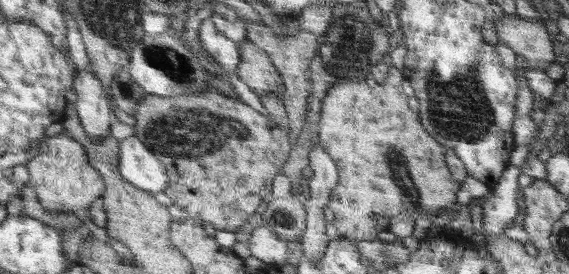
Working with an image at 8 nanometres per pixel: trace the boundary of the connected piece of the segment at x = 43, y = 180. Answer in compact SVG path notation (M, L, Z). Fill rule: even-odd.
M66 132L44 140L40 151L27 166L33 186L49 210L81 214L107 192L106 181L93 166L87 147Z

